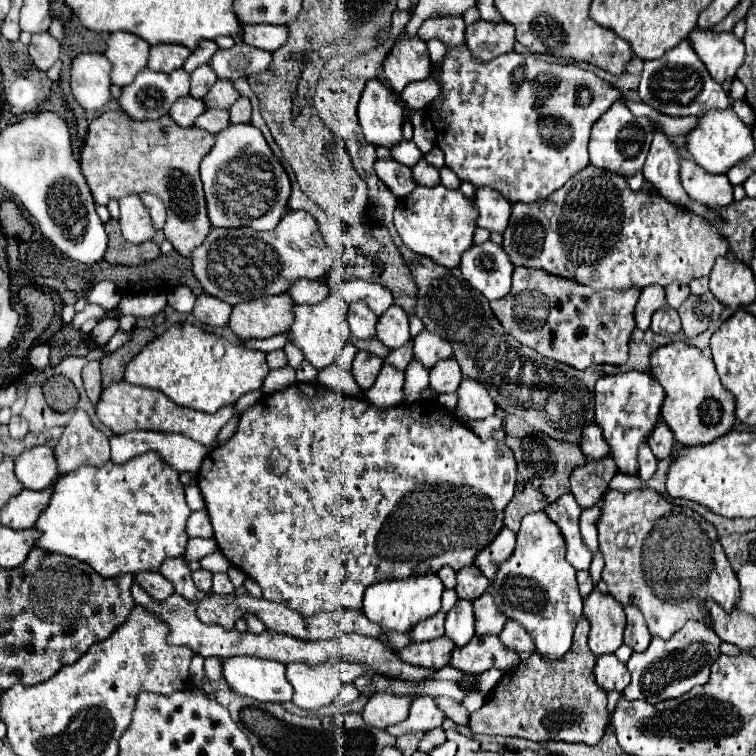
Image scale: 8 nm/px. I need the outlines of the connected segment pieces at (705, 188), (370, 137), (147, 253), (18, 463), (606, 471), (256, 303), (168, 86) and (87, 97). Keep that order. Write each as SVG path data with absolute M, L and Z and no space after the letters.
M681 159L681 183L693 201L707 207L721 209L733 203L733 185L727 183L727 175L711 175L695 161Z
M379 79L367 83L357 115L367 143L391 149L403 139L403 107L393 91L387 89Z
M111 219L109 223L105 223L107 235L109 235L109 247L105 251L105 261L113 263L113 265L143 265L147 261L155 261L157 257L161 257L161 249L153 243L141 243L141 245L133 245L127 243L119 231L119 221Z
M51 447L27 449L21 457L15 459L15 475L27 489L33 491L53 487L55 481L59 479L53 449Z
M605 457L601 461L587 461L583 467L575 469L571 475L573 497L581 509L593 507L601 495L607 491L609 481L617 475L615 461Z
M271 295L233 307L229 329L239 339L267 339L285 333L291 325L293 301L289 295Z
M143 69L131 85L123 87L119 103L131 119L147 121L167 115L171 105L185 95L189 95L189 73L183 69L171 73Z
M83 53L71 65L71 91L87 111L101 111L111 99L111 63L101 53Z

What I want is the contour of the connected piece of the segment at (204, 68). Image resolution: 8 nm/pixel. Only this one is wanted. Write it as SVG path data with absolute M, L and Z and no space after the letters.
M201 65L191 73L191 95L195 99L203 99L203 95L207 95L207 91L213 87L213 83L217 81L217 75L211 71L209 65Z

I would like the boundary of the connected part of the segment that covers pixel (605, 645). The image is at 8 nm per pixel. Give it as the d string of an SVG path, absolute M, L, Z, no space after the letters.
M595 589L585 599L585 617L591 625L589 649L593 655L599 657L605 653L615 653L623 643L623 605L615 601L613 595L603 595L599 589Z

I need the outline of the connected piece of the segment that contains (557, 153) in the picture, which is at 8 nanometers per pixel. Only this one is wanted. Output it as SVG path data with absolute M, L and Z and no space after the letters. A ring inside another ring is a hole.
M461 47L447 49L441 67L441 95L429 105L429 117L437 129L437 147L445 153L447 167L453 169L461 181L469 181L475 187L495 187L511 203L533 203L537 199L547 199L589 165L589 129L619 97L615 87L579 67L545 63L515 51L489 63L479 63ZM553 127L571 127L571 141L563 147L545 141L547 131Z

